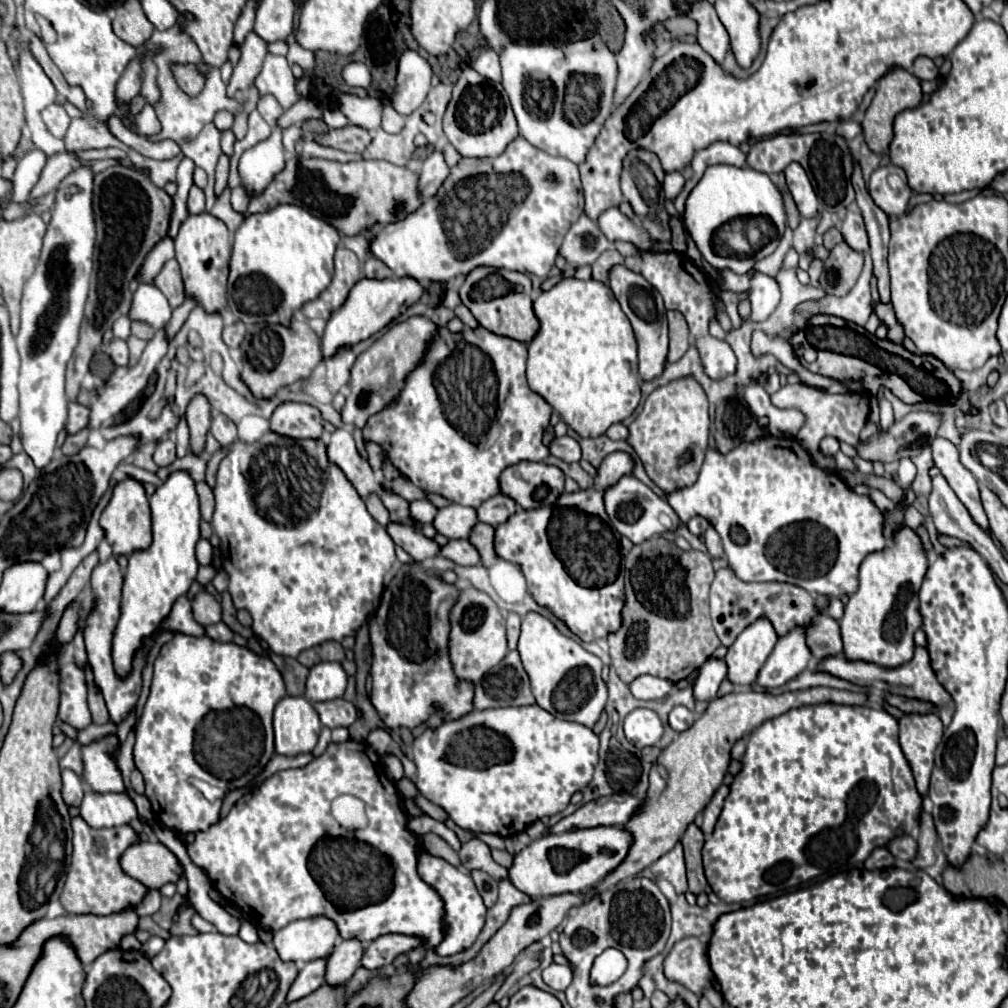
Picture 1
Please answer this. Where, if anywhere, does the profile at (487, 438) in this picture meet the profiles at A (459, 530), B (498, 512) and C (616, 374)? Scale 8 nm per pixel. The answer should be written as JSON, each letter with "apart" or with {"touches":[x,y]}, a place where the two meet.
{"A":{"touches":[463,505]},"B":{"touches":[486,500]},"C":{"touches":[528,383]}}

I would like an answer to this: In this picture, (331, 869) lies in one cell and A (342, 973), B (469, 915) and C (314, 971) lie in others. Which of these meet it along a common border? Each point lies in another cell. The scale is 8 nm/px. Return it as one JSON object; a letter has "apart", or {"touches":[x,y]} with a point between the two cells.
{"A":{"touches":[353,938]},"B":{"touches":[434,890]},"C":"apart"}

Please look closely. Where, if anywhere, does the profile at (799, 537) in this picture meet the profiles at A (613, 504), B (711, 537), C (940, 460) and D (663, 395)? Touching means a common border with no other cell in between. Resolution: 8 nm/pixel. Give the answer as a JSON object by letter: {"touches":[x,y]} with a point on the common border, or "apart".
{"A":{"touches":[674,510]},"B":{"touches":[719,537]},"C":"apart","D":{"touches":[697,476]}}

